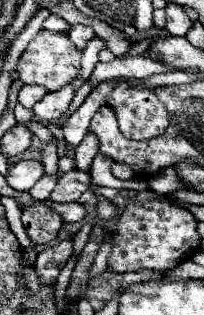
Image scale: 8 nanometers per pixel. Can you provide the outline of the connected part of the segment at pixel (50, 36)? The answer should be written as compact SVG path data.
M41 30L27 46L27 50L21 54L17 70L19 78L25 84L41 84L49 90L59 90L63 88L69 80L73 80L79 72L79 62L81 62L81 52L75 50L71 38L65 32L47 32Z

